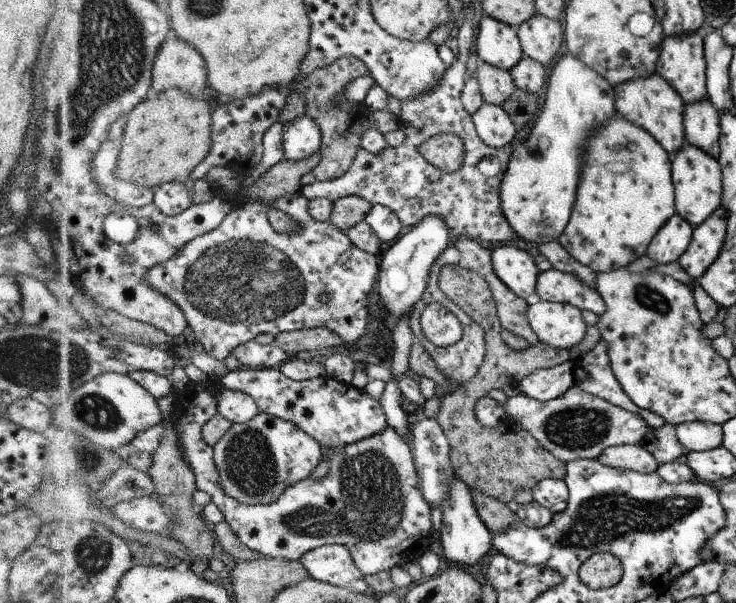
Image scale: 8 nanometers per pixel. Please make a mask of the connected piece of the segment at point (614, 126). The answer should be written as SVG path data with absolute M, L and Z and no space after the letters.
M624 116L612 118L606 124L598 126L596 132L590 136L588 146L582 158L584 164L580 170L575 206L572 206L567 228L557 241L574 260L589 266L595 273L610 272L627 267L637 258L646 255L650 240L674 215L674 186L670 174L670 158L668 152L656 142L656 138L650 132L632 124Z

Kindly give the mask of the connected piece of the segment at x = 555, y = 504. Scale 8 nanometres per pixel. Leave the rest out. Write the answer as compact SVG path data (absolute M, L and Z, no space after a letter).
M547 478L531 488L533 500L548 508L553 515L563 513L570 504L570 491L563 479Z

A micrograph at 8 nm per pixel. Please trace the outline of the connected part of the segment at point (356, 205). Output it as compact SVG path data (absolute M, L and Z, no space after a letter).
M350 195L339 198L334 203L334 212L331 214L330 219L338 230L345 233L352 226L364 221L371 208L372 205L367 200L364 200L364 197L360 198L359 196Z

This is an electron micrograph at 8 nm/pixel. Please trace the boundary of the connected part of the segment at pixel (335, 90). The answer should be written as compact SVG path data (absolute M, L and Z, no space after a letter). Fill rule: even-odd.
M350 55L340 57L338 61L333 62L330 66L319 68L315 73L310 74L306 80L300 84L299 92L307 99L307 115L319 125L322 131L322 142L320 151L322 161L313 170L313 174L318 182L336 180L342 176L352 164L358 150L361 149L360 138L364 130L376 128L383 135L392 130L400 128L397 116L390 112L389 109L374 110L368 107L364 102L352 104L346 98L342 98L346 84L352 79L368 76L370 74L366 65L358 58ZM334 102L334 106L329 103Z

